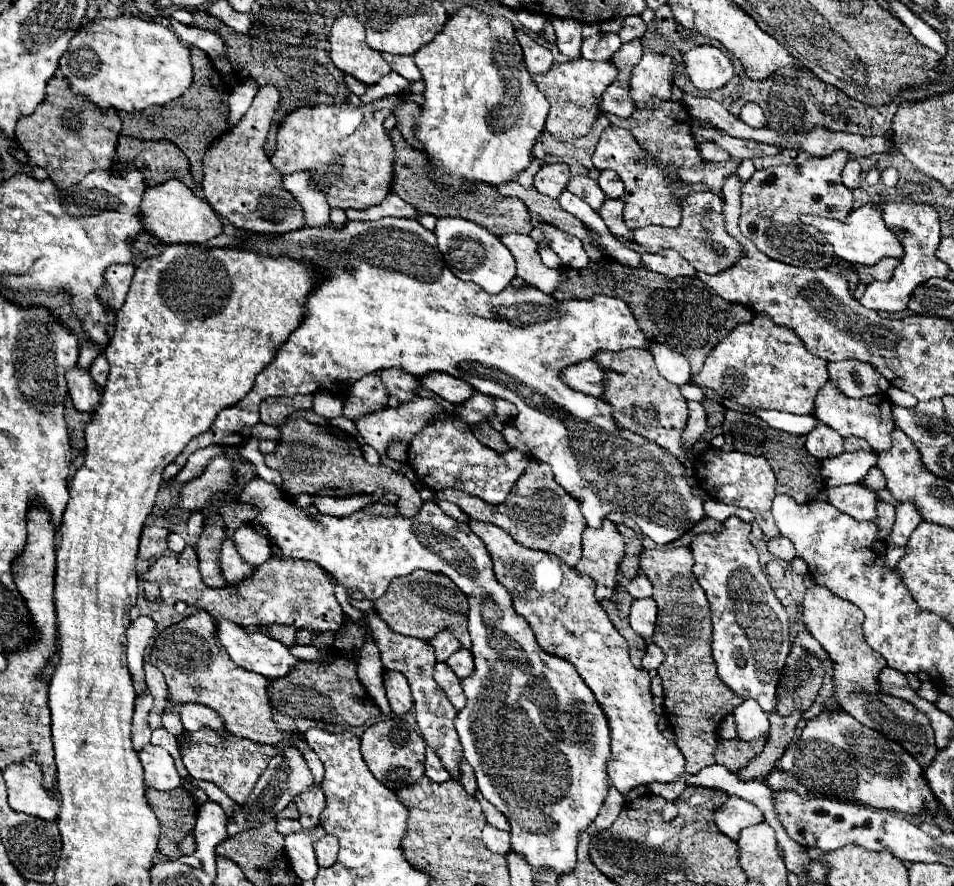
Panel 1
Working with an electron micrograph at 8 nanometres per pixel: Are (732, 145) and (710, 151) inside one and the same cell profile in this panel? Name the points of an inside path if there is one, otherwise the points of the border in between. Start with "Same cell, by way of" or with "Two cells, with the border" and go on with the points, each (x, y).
Two cells, with the border (702, 139), (711, 140), (719, 143), (721, 147), (724, 147), (724, 150), (727, 150), (731, 154), (731, 159)

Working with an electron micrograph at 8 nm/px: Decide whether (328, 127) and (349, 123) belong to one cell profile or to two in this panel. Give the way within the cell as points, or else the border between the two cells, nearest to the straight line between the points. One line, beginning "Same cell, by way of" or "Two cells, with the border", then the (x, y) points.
Same cell, by way of (336, 135)

